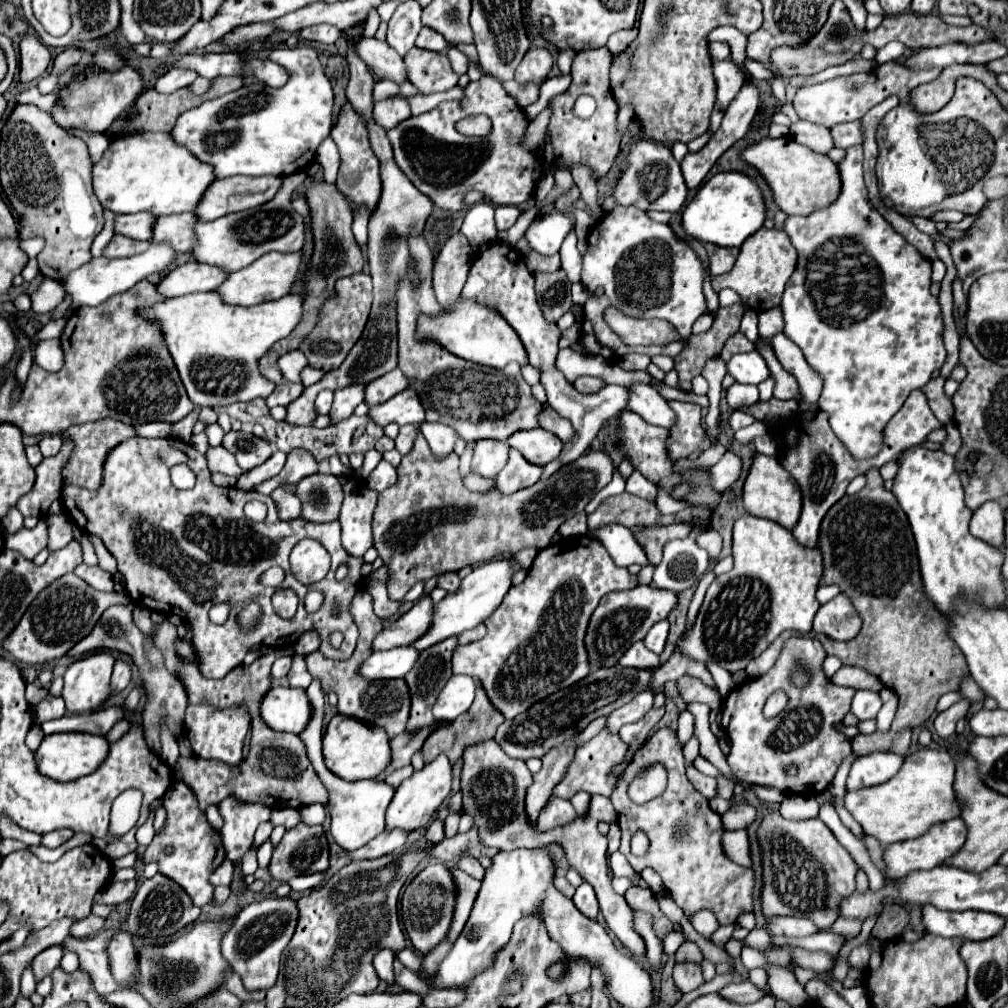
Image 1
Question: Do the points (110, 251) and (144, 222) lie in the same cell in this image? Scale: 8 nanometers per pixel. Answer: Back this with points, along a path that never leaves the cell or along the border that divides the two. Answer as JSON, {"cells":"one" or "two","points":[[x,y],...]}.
{"cells":"two","points":[[115,235],[126,236],[131,240],[150,241]]}

